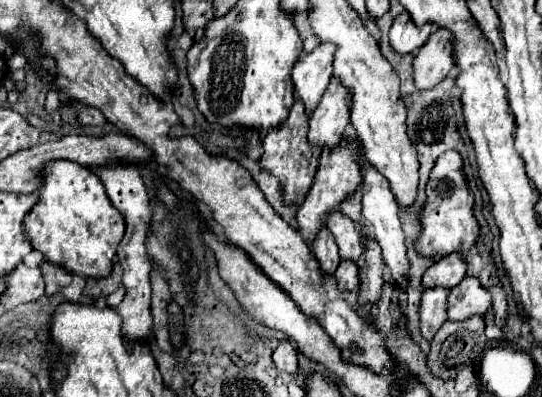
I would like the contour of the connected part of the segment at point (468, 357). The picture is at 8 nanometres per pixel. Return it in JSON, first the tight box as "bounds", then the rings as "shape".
{"bounds":[427,317,485,379],"shape":[[[469,317],[457,323],[445,323],[431,341],[427,367],[439,379],[453,379],[459,367],[475,365],[473,355],[485,349],[483,317]]]}

